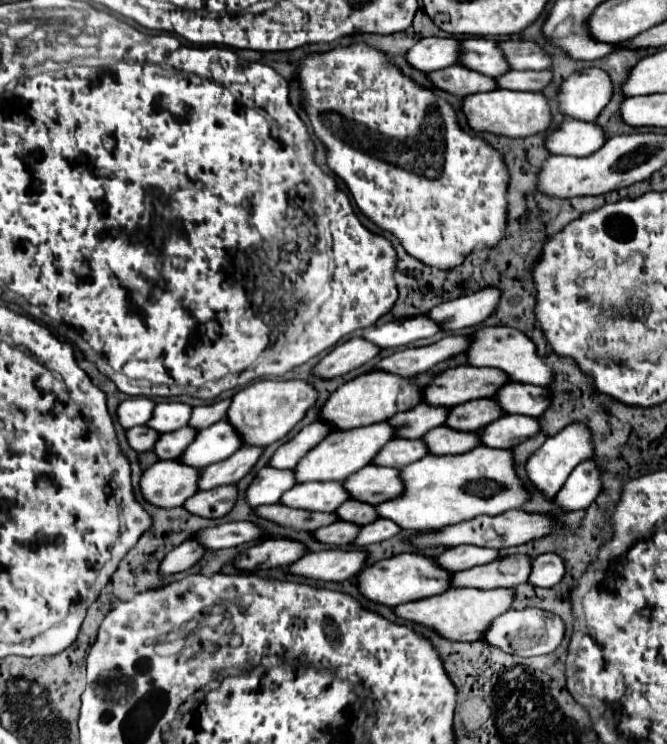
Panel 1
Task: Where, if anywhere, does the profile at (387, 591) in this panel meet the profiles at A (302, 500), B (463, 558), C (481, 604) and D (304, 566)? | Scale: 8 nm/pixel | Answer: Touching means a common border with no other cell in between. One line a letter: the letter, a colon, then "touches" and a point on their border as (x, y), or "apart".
A: apart
B: touches (441, 567)
C: touches (424, 597)
D: touches (360, 571)

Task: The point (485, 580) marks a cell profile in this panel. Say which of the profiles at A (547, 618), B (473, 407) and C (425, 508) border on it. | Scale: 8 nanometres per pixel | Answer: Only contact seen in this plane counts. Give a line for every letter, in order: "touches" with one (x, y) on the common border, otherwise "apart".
A: apart
B: apart
C: apart

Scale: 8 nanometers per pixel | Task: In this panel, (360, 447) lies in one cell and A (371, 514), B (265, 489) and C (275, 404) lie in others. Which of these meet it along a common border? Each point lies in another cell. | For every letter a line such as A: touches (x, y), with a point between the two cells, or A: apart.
A: apart
B: touches (294, 476)
C: apart

